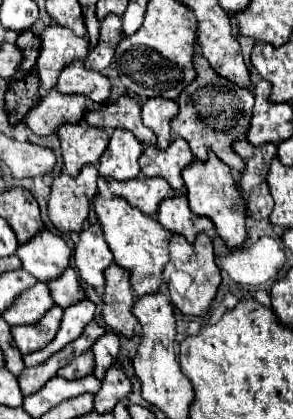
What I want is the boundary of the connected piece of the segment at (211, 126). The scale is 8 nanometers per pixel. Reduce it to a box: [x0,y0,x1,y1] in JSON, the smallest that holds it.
[171,55,253,171]

